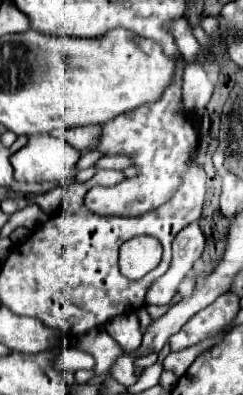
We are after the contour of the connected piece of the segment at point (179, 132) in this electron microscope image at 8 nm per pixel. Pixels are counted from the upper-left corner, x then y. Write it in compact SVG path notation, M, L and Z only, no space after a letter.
M178 64L178 72L174 74L172 84L154 104L146 104L142 108L136 108L134 112L126 112L106 124L100 124L100 140L88 152L98 150L104 156L130 156L134 168L138 168L138 176L122 180L120 184L110 188L94 186L84 198L86 206L92 212L114 216L140 216L142 212L158 208L162 202L170 200L170 196L174 196L174 192L178 190L178 184L182 184L182 176L190 162L190 152L198 146L198 128L194 126L194 116L182 110L182 74L184 64Z

